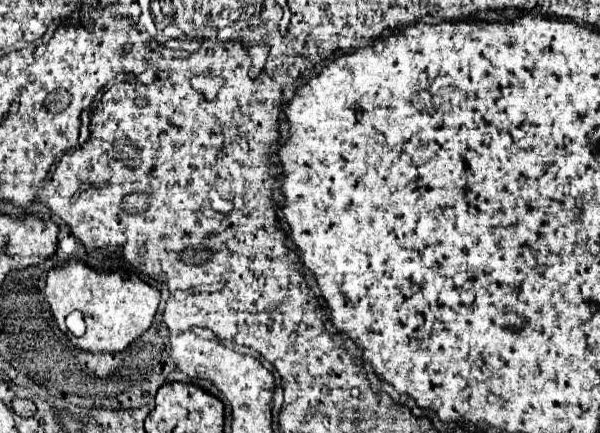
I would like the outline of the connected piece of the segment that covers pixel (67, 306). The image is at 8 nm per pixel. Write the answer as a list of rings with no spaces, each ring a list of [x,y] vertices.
[[[75,257],[67,259],[63,265],[49,269],[45,295],[51,305],[53,317],[57,325],[63,329],[63,333],[67,333],[65,317],[71,311],[79,309],[85,315],[85,323],[87,323],[85,335],[73,337],[71,341],[79,349],[85,349],[91,353],[123,351],[133,339],[137,339],[151,327],[155,311],[159,307],[159,299],[161,299],[159,289],[151,287],[149,283],[139,279],[135,273],[121,275],[119,271],[103,271]]]

